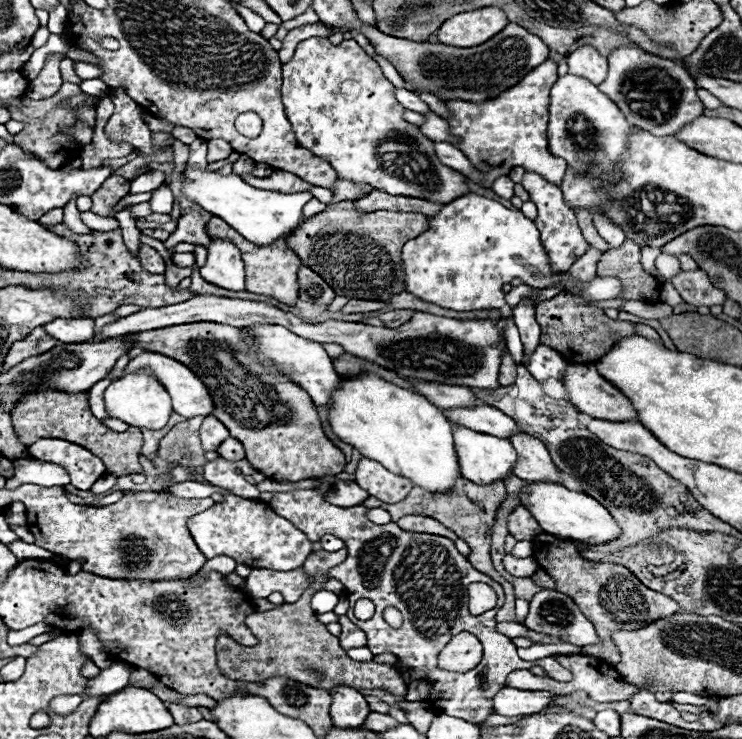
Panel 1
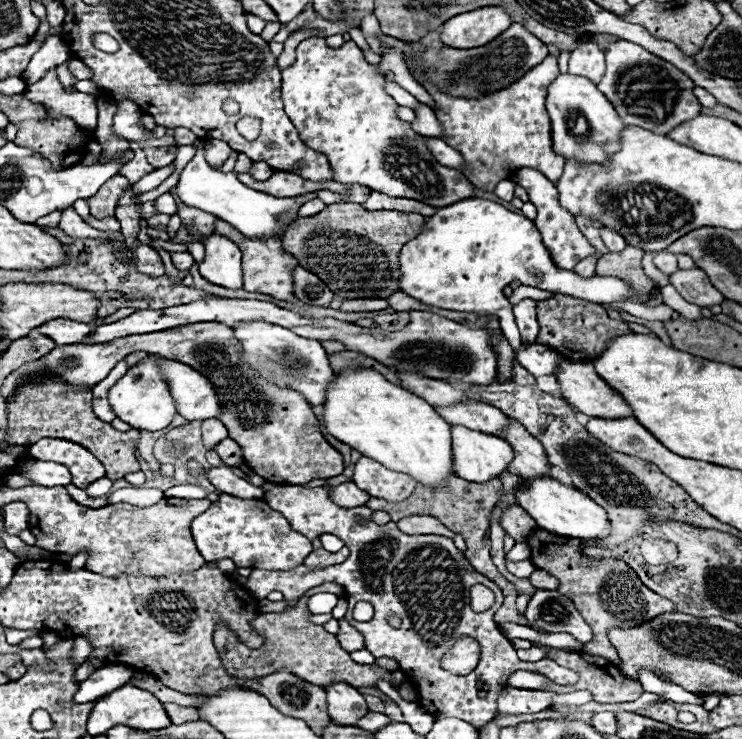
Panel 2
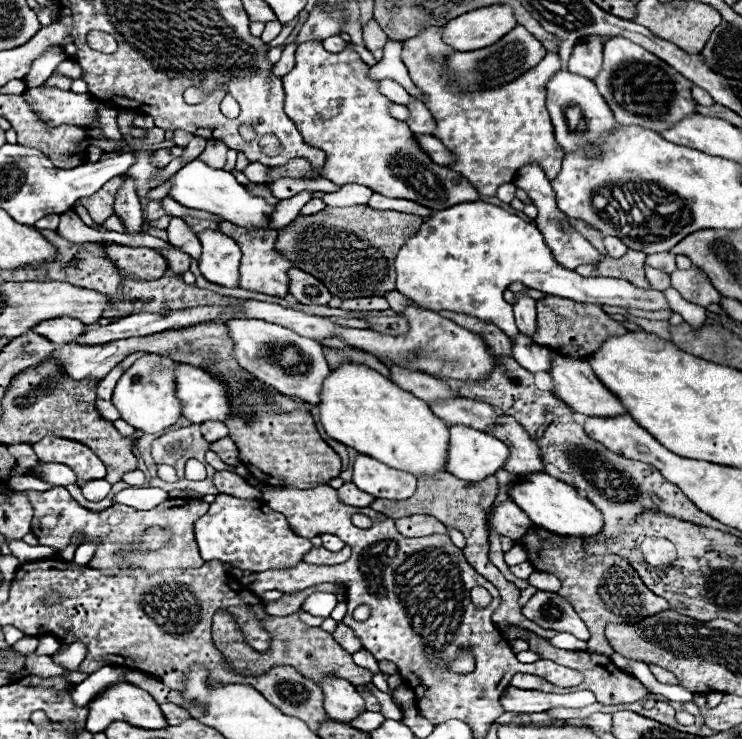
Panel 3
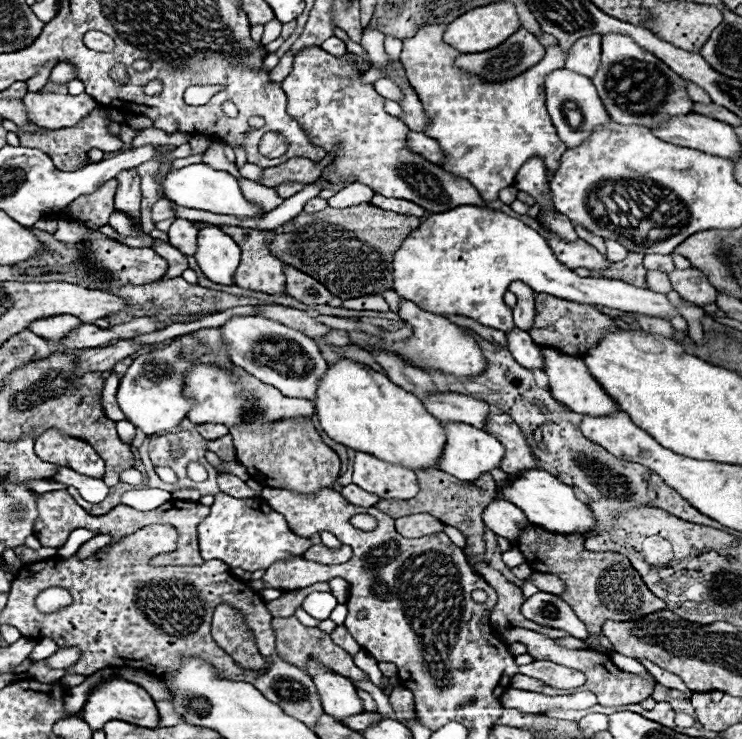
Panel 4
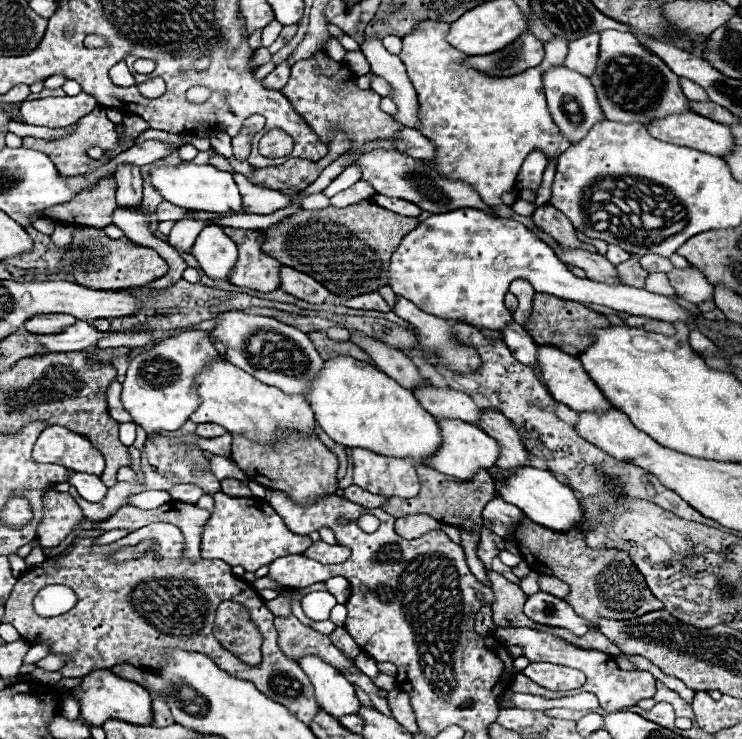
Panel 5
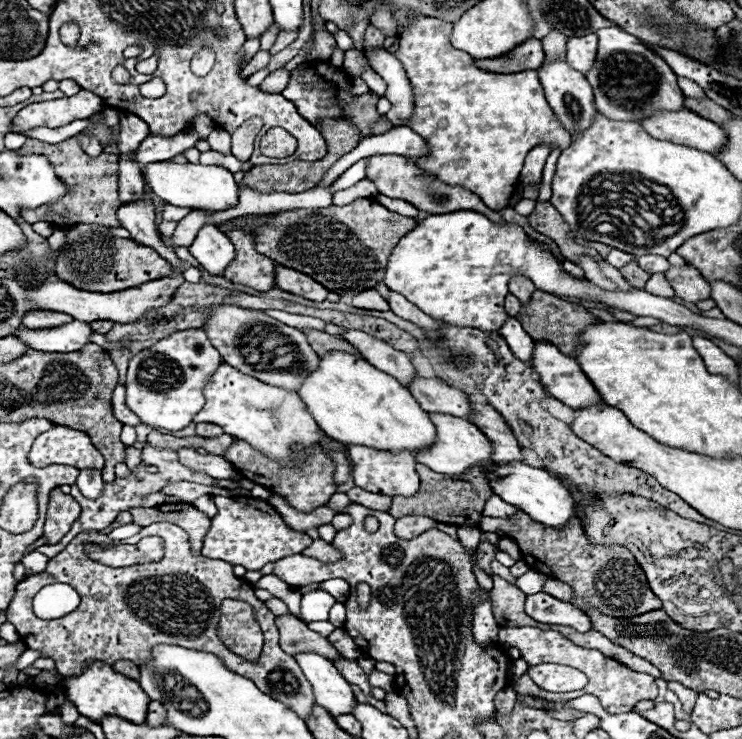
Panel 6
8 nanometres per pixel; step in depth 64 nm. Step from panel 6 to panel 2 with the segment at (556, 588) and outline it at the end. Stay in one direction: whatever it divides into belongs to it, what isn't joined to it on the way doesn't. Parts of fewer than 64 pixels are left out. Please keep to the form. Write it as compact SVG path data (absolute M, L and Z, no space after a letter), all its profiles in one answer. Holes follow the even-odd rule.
M536 570L530 576L530 582L532 582L532 586L536 586L540 590L556 590L558 588L558 580L554 576L550 576L548 572L544 572L544 570Z

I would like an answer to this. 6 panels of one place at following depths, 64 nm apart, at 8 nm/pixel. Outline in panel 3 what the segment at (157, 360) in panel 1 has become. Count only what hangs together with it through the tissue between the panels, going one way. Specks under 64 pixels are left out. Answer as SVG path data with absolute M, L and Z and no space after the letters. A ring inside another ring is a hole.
M188 364L176 366L176 396L184 406L182 416L192 424L208 420L224 422L232 414L224 382L204 368Z

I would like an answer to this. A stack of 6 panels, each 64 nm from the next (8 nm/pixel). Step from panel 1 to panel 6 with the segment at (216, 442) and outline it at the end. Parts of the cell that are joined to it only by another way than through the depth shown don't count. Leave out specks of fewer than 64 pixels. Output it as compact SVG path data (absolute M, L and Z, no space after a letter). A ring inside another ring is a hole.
M196 424L196 434L204 436L204 438L216 438L216 436L224 434L224 430L216 424Z

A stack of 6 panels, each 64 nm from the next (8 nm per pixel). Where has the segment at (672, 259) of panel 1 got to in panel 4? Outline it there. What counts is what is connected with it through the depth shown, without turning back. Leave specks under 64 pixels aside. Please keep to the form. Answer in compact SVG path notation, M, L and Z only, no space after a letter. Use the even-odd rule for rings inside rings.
M646 254L646 256L644 256L644 268L646 268L646 270L672 272L672 270L674 270L674 262L672 262L672 256L662 256L662 254Z

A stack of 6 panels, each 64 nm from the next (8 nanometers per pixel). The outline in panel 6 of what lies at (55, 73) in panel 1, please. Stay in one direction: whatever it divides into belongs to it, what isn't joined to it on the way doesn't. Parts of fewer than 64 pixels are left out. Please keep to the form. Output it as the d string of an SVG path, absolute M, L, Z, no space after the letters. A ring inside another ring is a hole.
M80 90L76 96L60 98L60 100L48 100L48 102L36 102L26 108L22 108L14 116L14 126L20 130L36 128L36 126L48 126L58 128L72 120L90 118L96 112L102 112L106 108L104 100L96 96L94 92Z

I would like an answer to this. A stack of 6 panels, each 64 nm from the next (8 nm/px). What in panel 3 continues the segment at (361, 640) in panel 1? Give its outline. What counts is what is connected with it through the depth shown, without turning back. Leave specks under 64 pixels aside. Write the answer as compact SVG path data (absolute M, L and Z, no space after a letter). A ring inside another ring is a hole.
M338 624L338 628L334 630L334 640L346 650L346 652L350 652L350 654L354 654L354 652L358 652L358 650L362 650L362 644L360 644L360 640L354 636L354 632L346 626L346 624Z

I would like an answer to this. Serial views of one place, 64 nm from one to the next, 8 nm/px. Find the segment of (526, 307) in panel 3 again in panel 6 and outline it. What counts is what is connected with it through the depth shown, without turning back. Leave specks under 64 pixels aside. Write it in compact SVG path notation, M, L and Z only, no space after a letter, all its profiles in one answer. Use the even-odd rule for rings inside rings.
M512 276L508 286L510 286L510 294L514 294L522 304L526 304L528 298L532 296L532 292L536 290L532 280L528 280L526 276Z

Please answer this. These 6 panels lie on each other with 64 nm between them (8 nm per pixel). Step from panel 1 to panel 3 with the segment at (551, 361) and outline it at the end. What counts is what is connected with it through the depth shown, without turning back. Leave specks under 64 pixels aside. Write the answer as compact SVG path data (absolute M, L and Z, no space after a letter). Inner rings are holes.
M516 334L512 344L512 358L530 372L550 370L550 348L540 348L538 344L532 344L532 338L524 334Z

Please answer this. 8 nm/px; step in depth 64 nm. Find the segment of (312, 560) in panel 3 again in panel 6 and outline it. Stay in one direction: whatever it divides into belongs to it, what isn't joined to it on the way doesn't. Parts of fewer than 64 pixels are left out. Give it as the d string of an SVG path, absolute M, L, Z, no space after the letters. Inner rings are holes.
M314 540L302 554L318 558L322 562L336 562L336 560L342 558L342 554L336 548L332 548L332 544L328 544L324 540Z

